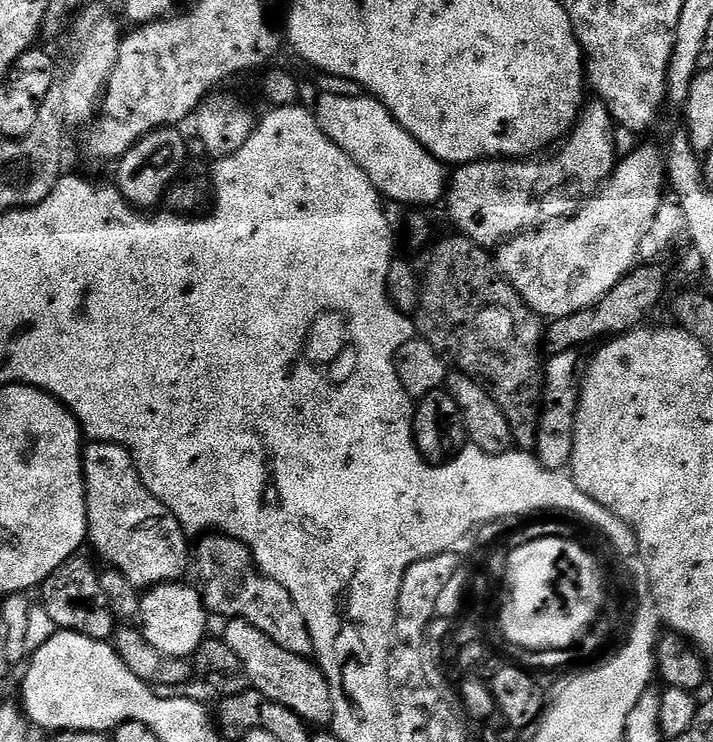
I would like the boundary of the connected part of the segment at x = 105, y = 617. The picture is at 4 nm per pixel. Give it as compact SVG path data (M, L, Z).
M84 554L71 556L50 578L44 581L42 593L44 592L44 612L56 623L57 629L66 632L77 632L91 640L103 640L105 642L113 639L118 627L116 615L110 610L106 602L106 594L102 594L102 582L100 572Z

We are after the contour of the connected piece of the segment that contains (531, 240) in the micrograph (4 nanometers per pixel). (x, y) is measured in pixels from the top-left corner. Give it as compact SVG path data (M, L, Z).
M643 144L623 157L600 189L589 196L571 216L561 218L555 224L545 224L543 228L513 236L495 249L494 263L500 269L500 275L512 283L514 290L518 290L521 298L541 318L569 316L578 310L594 306L637 267L641 259L642 240L653 226L660 208L666 203L665 153L661 149L659 152L652 144Z

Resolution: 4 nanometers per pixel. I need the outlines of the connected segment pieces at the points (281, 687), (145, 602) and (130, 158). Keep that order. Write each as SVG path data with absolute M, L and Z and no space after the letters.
M229 619L225 624L228 625L224 628L222 639L241 660L247 683L255 691L266 694L266 698L286 706L309 726L331 725L334 706L328 679L309 657L290 654L290 650L282 650L282 646L266 638L266 634L262 634L262 630L258 630L252 624L234 619Z
M185 582L158 584L149 588L140 598L139 629L144 634L144 640L154 650L162 650L167 656L195 657L208 632L210 613L204 606L203 595L195 587Z
M175 127L160 128L146 134L124 156L120 157L116 168L115 187L119 188L124 199L137 210L152 210L163 201L168 187L176 183L181 172L189 163L188 144Z

